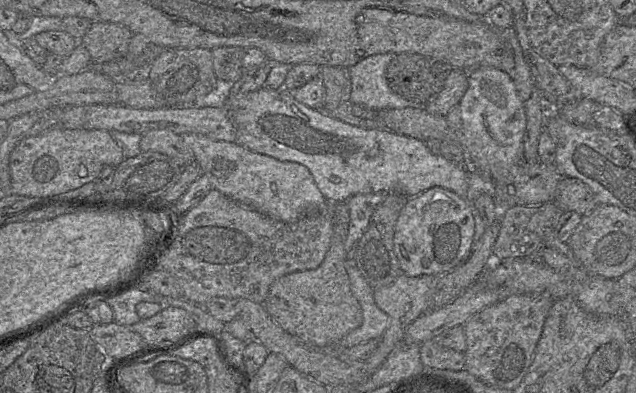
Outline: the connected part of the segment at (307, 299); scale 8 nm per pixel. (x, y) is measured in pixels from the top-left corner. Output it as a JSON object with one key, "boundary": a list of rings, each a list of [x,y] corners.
{"boundary":[[[347,202],[333,204],[333,234],[330,247],[315,269],[296,271],[278,277],[270,286],[263,305],[281,328],[301,340],[319,345],[336,345],[337,342],[363,320],[362,309],[351,292],[346,273],[344,244],[349,224]]]}

